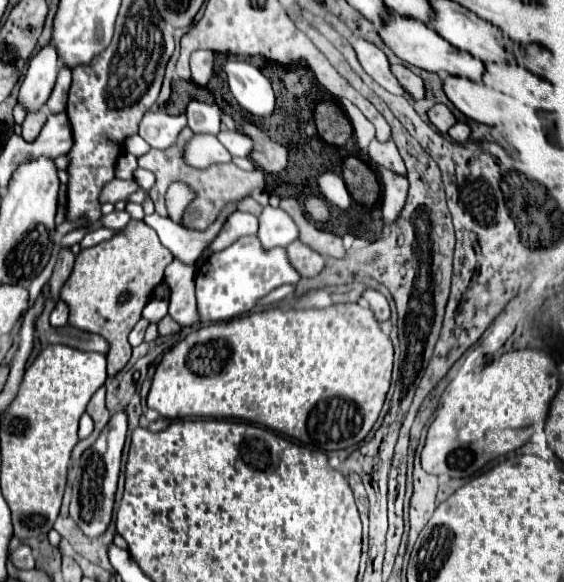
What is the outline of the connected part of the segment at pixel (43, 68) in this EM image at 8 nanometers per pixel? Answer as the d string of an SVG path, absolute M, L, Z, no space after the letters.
M46 45L40 49L36 57L32 57L28 71L24 75L24 81L18 91L18 105L24 107L26 113L34 113L42 109L42 105L48 101L54 81L58 77L58 61L56 51L52 45Z

